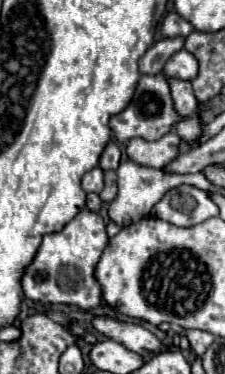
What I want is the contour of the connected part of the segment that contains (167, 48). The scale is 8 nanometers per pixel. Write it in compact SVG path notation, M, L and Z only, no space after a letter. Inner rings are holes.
M176 36L176 38L162 38L156 44L152 44L144 56L140 58L140 72L142 74L160 74L164 70L166 60L184 48L184 38Z

